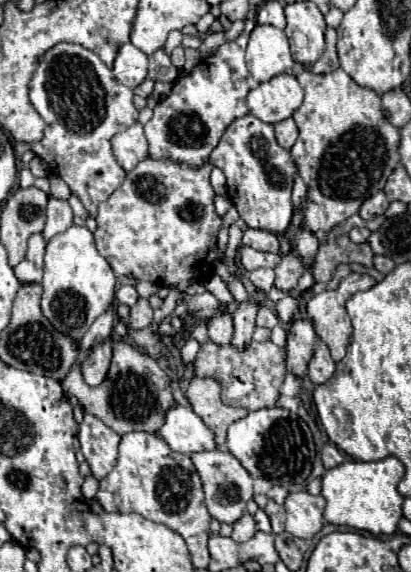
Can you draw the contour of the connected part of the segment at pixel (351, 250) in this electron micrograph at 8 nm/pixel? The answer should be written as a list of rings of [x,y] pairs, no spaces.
[[[348,236],[328,238],[324,244],[320,244],[320,250],[316,254],[314,264],[314,280],[316,282],[328,282],[336,270],[338,264],[364,264],[372,268],[374,252],[368,244],[354,244],[348,240]]]

